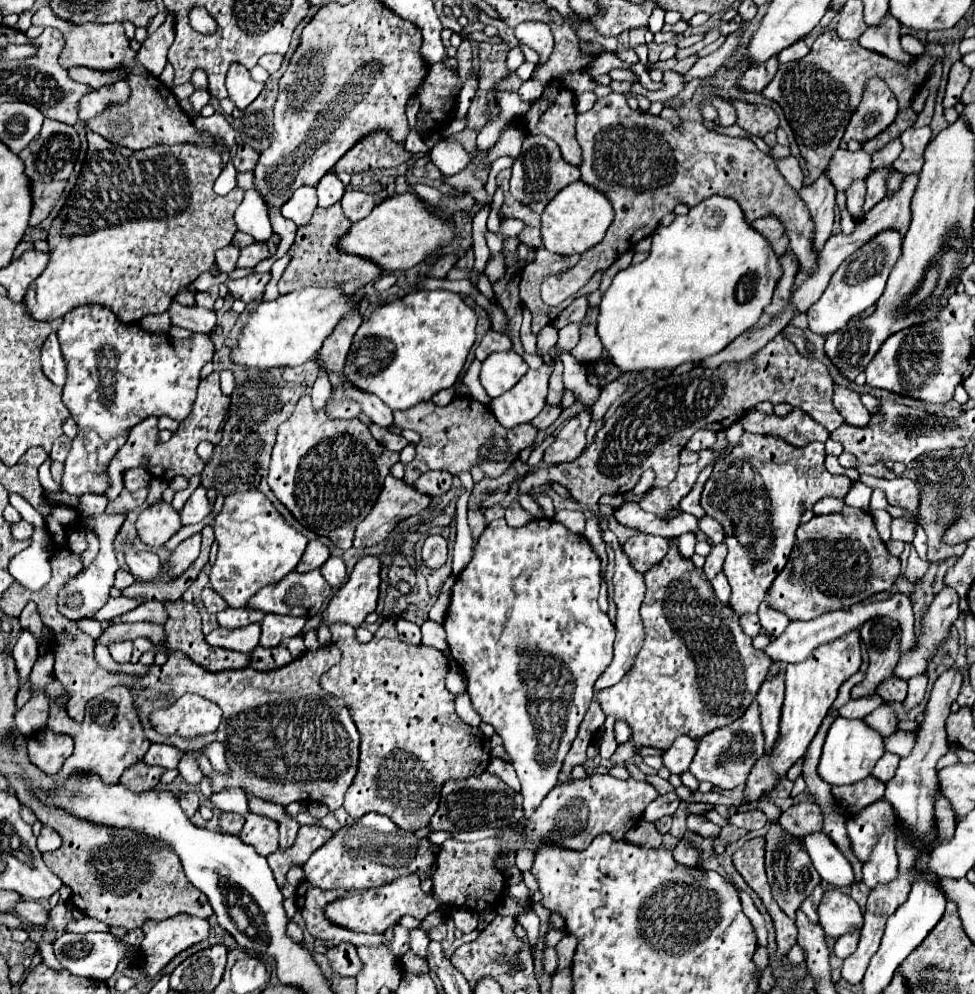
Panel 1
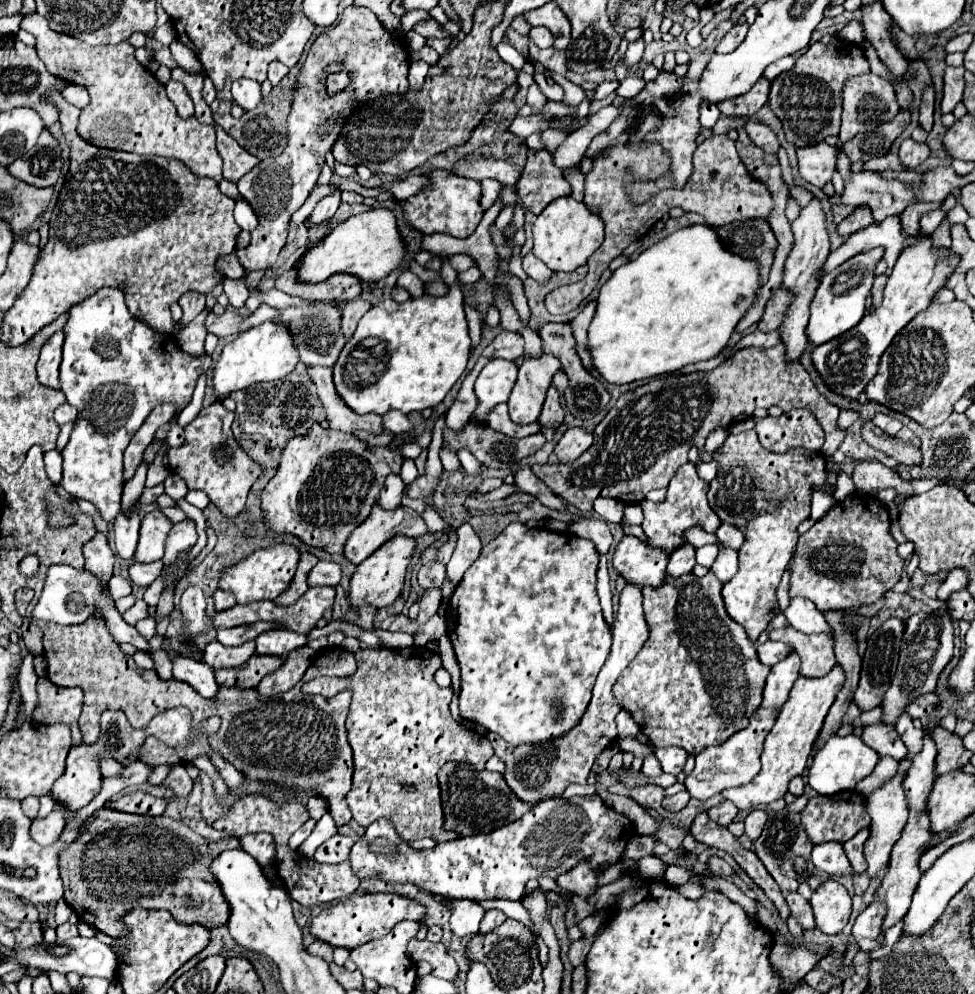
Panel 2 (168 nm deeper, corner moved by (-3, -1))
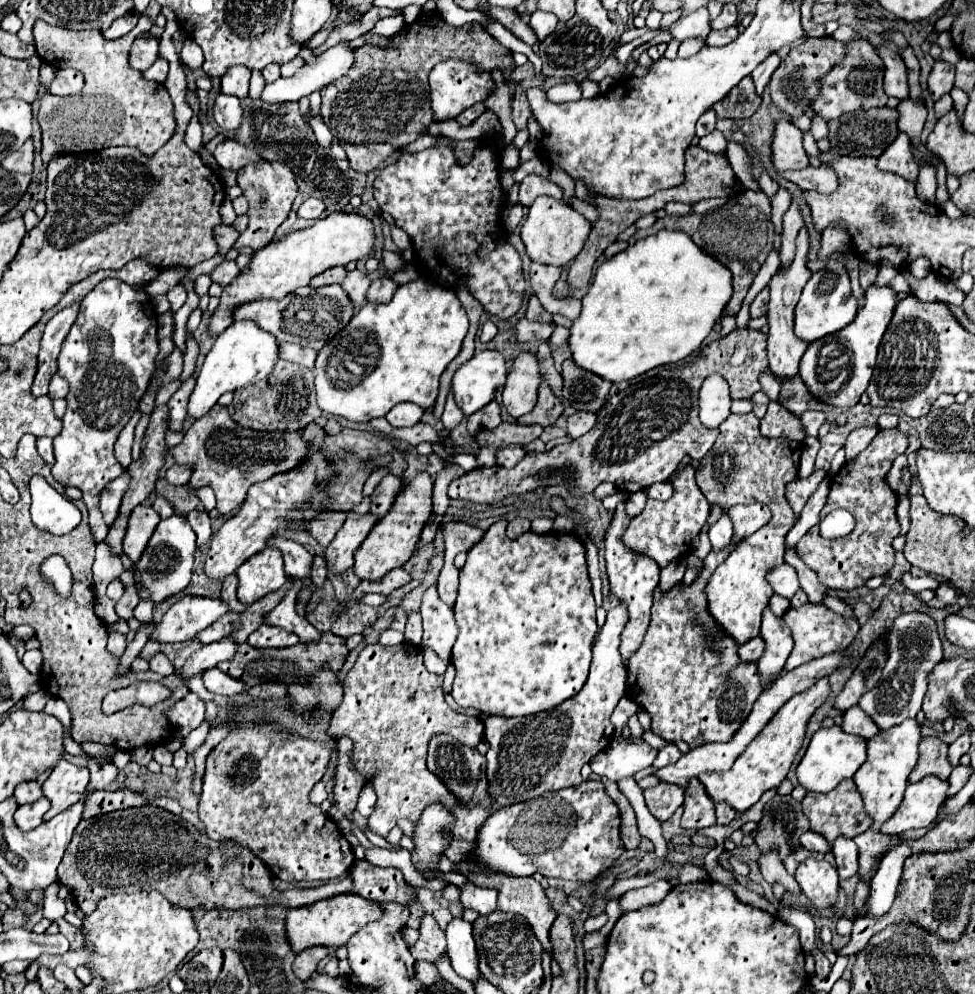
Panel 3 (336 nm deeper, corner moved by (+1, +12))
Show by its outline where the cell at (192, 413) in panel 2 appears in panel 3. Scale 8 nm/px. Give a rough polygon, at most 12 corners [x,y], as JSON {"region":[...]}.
{"region":[[129,475],[101,491],[99,507],[107,525],[117,519]]}

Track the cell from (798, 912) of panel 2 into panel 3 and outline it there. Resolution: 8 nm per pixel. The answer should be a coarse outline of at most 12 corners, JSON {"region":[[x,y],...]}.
{"region":[[775,847],[757,859],[765,881],[799,893],[795,877],[785,871]]}

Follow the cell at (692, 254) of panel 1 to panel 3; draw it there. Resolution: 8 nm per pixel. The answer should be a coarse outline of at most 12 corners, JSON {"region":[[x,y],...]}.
{"region":[[683,231],[599,265],[569,329],[611,383],[691,355],[731,271]]}

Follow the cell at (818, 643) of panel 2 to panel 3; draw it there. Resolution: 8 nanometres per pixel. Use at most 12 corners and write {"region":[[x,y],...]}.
{"region":[[815,603],[783,619],[795,647],[785,671],[849,647],[855,617]]}

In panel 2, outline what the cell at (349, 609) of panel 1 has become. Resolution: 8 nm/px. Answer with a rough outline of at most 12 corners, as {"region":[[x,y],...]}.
{"region":[[395,536],[363,560],[349,604],[385,608],[403,590],[415,540]]}

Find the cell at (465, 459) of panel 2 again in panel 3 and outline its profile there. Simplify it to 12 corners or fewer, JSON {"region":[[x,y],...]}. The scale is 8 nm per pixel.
{"region":[[475,353],[453,375],[457,407],[469,417],[505,385],[505,359]]}

